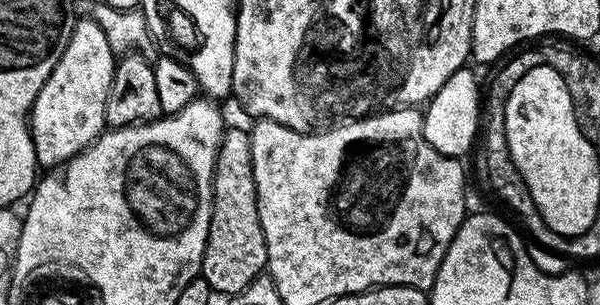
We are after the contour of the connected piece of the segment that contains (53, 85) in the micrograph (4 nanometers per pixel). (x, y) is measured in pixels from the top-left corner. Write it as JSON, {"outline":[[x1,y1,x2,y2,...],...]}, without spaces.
{"outline":[[93,19,75,20,72,39,68,39,60,63,52,67,52,75,48,75,28,114,30,137,34,140,39,166,65,166,107,128,106,104,115,64,116,54,102,28]]}

